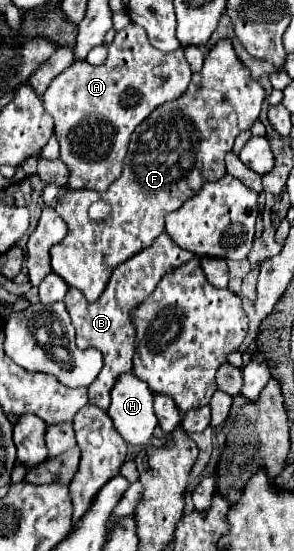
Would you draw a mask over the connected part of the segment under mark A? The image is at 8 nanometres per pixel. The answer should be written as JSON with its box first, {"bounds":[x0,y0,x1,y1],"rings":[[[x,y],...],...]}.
{"bounds":[43,25,191,191],"rings":[[[127,25],[107,45],[107,59],[95,67],[75,61],[57,75],[43,95],[43,107],[55,119],[55,133],[61,145],[61,161],[71,171],[67,187],[105,191],[121,177],[129,137],[149,113],[167,101],[181,97],[191,81],[191,67],[183,49],[163,53],[149,45],[145,29]]]}

